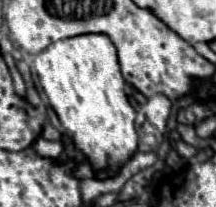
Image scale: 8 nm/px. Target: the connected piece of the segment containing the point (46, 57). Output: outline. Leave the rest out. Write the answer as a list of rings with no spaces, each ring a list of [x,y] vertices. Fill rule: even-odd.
[[[103,33],[61,39],[37,53],[33,63],[35,69],[31,66],[32,79],[37,88],[43,91],[39,94],[49,97],[45,116],[47,121],[51,119],[52,124],[52,119],[58,118],[58,129],[65,127],[59,130],[61,140],[65,139],[65,142],[68,138],[66,133],[73,133],[75,145],[89,157],[101,179],[115,175],[119,165],[123,165],[137,151],[137,129],[135,109],[125,95],[125,79],[121,75],[117,51],[111,39],[107,39]]]

